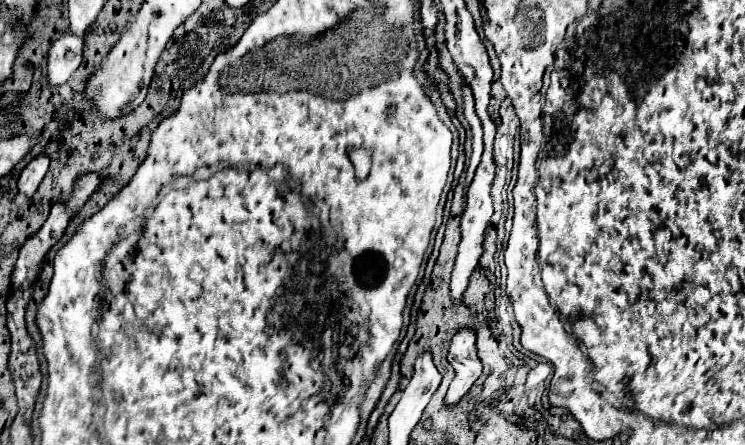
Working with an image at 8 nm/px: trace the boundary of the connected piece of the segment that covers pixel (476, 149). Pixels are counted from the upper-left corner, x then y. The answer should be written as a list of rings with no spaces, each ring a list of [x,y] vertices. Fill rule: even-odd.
[[[463,84],[463,100],[465,100],[465,118],[467,122],[471,124],[471,130],[473,130],[473,154],[471,154],[471,160],[469,160],[469,168],[465,172],[467,176],[467,184],[471,182],[473,174],[475,174],[475,168],[479,164],[479,158],[481,158],[481,150],[483,150],[483,134],[481,134],[481,126],[479,126],[479,118],[475,118],[473,114],[473,106],[471,106],[471,92],[467,90],[467,86]]]

